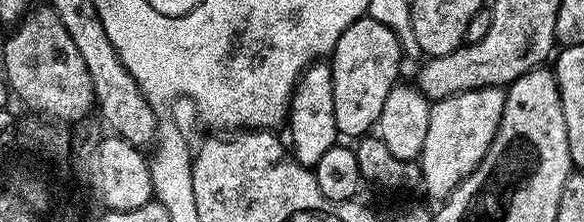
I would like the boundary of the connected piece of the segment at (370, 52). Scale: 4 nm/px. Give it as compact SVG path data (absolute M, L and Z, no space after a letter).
M370 17L358 19L342 36L330 55L334 76L334 124L337 135L344 134L348 140L359 140L375 127L378 116L382 116L382 104L386 96L398 85L402 61L401 35L386 24Z

